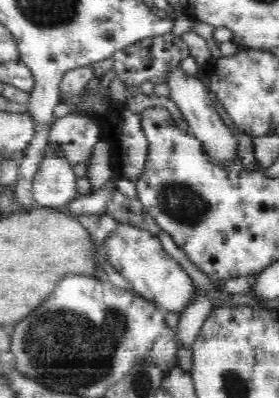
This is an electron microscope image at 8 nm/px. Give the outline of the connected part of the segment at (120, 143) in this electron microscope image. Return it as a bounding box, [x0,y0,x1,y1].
[59,79,183,182]

